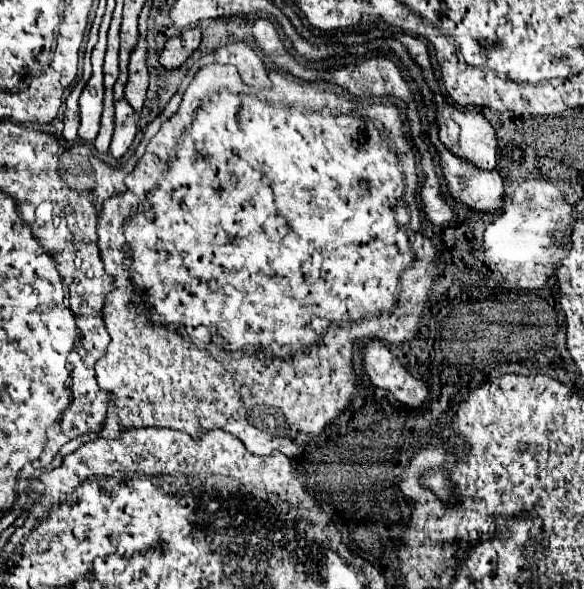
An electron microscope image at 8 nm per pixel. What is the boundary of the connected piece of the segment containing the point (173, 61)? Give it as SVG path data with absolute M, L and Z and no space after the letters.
M186 29L178 37L168 39L164 51L160 53L160 65L168 71L180 69L198 47L200 47L200 29Z

